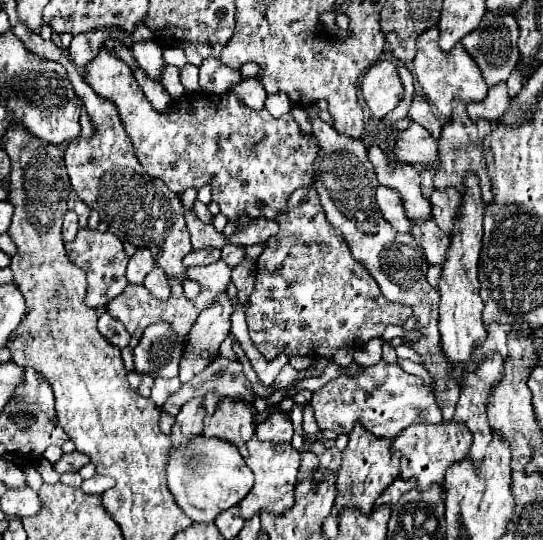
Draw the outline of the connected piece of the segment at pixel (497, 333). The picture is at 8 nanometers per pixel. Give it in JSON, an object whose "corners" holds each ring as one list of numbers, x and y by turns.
{"corners":[[497,322,489,324,489,326,487,326,489,336,487,336,485,344,481,346,481,348,483,348,483,354,489,356,489,354,493,354,493,352,501,352,501,356,505,358,505,356,507,356,507,336,509,336,509,330,511,330,509,326,501,326,501,324,497,324]]}

